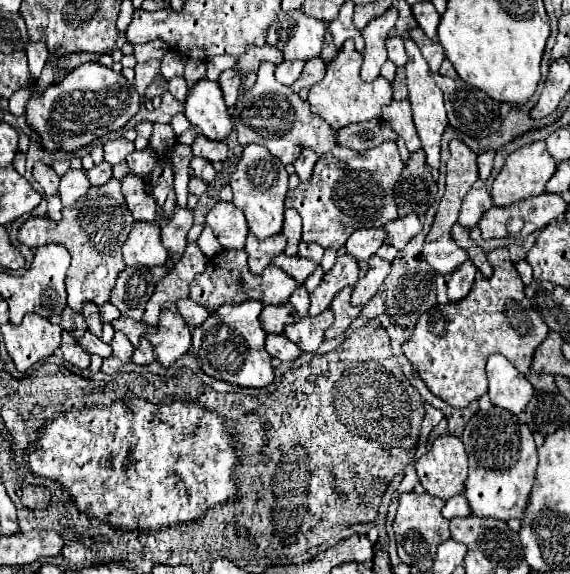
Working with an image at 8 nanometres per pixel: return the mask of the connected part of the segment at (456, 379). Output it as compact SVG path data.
M508 248L490 250L488 262L494 268L494 274L490 278L484 278L478 272L474 286L466 298L462 298L458 302L448 302L448 304L436 304L434 308L430 308L430 312L422 314L418 318L414 334L402 346L402 352L416 366L418 374L426 382L428 390L454 408L466 408L472 400L478 400L482 394L486 394L488 380L486 380L484 366L486 366L486 358L490 354L506 356L520 374L526 374L530 370L530 362L532 362L532 354L534 354L536 346L548 334L546 322L530 308L530 304L524 296L524 284L514 268L514 262L510 260Z

